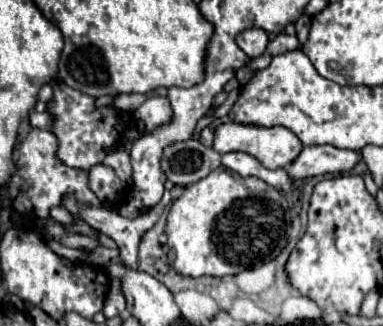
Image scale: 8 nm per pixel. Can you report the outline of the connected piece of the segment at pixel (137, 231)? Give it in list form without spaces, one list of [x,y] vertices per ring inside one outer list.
[[[64,194],[64,196],[62,196],[62,206],[64,206],[64,208],[66,208],[66,210],[72,214],[72,216],[76,216],[76,218],[84,220],[88,226],[92,226],[94,230],[100,230],[102,234],[110,236],[110,238],[112,238],[112,240],[118,244],[118,248],[120,248],[120,262],[128,264],[130,268],[136,268],[138,244],[140,244],[140,240],[142,240],[144,232],[146,232],[146,230],[150,230],[150,228],[156,224],[156,220],[158,220],[160,212],[164,210],[164,202],[160,202],[158,206],[150,208],[146,214],[140,214],[140,216],[136,216],[136,218],[124,218],[124,216],[120,216],[120,214],[118,214],[114,208],[82,204],[82,202],[80,202],[76,196],[72,196],[72,194]]]

